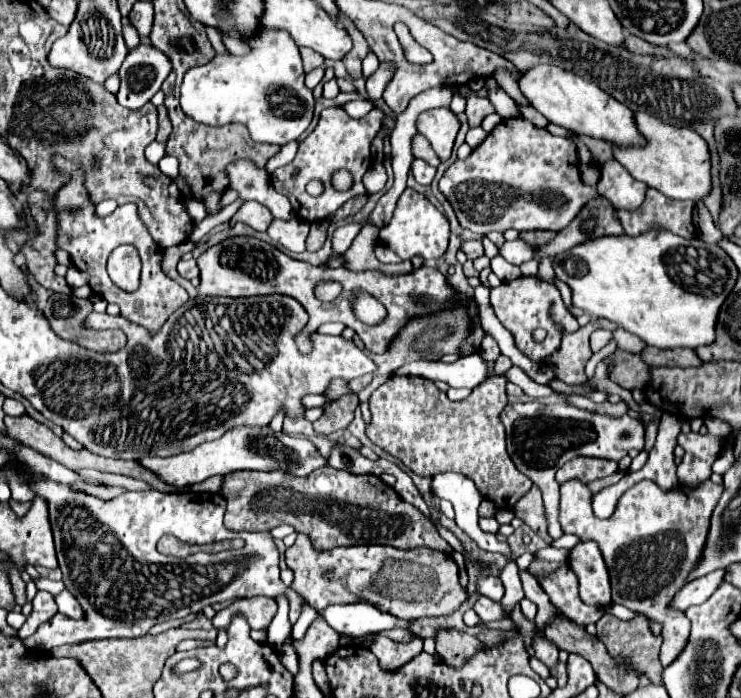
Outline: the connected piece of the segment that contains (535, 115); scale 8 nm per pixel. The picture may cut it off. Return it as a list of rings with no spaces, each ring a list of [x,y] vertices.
[[[518,103],[517,107],[519,107],[522,117],[531,121],[534,125],[537,125],[537,127],[545,128],[547,123],[549,123],[549,121],[533,107],[521,107]]]

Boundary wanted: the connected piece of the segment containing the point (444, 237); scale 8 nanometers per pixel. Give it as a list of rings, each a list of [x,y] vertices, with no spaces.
[[[407,187],[397,201],[389,225],[379,231],[379,241],[383,241],[383,245],[397,253],[401,259],[411,259],[415,255],[421,255],[423,259],[439,259],[449,243],[449,223],[435,209],[435,205],[425,199],[425,195]]]

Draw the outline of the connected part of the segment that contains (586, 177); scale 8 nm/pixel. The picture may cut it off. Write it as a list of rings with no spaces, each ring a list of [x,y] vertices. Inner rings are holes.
[[[581,165],[581,181],[585,185],[597,185],[599,169],[595,165]]]

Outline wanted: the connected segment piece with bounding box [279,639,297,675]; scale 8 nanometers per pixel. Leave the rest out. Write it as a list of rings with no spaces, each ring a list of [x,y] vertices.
[[[291,639],[285,641],[285,645],[281,647],[279,655],[283,657],[283,663],[287,665],[287,669],[291,669],[291,673],[295,675],[295,673],[297,673],[297,653],[295,653],[295,649],[291,647]]]

